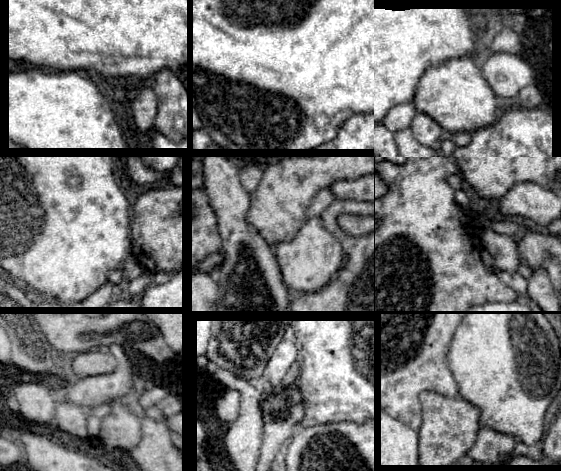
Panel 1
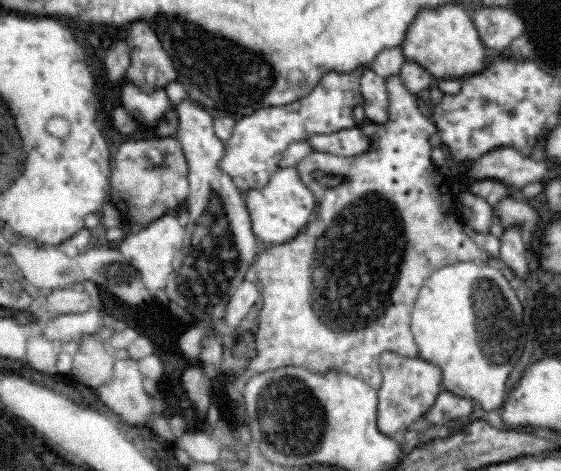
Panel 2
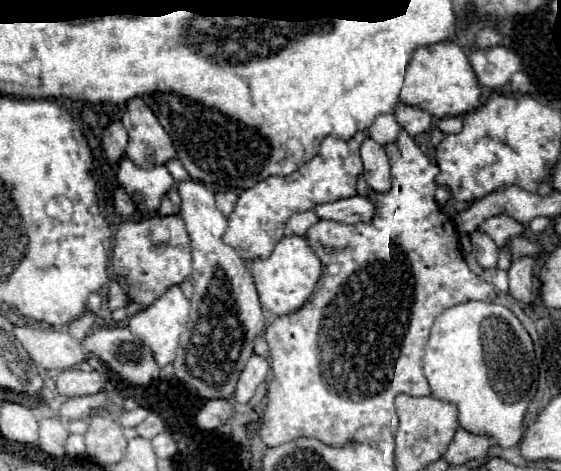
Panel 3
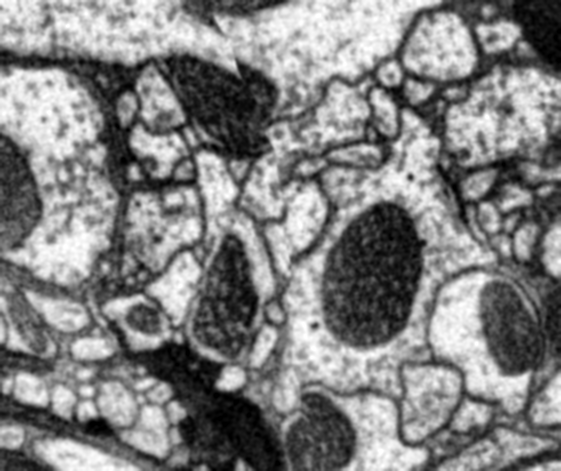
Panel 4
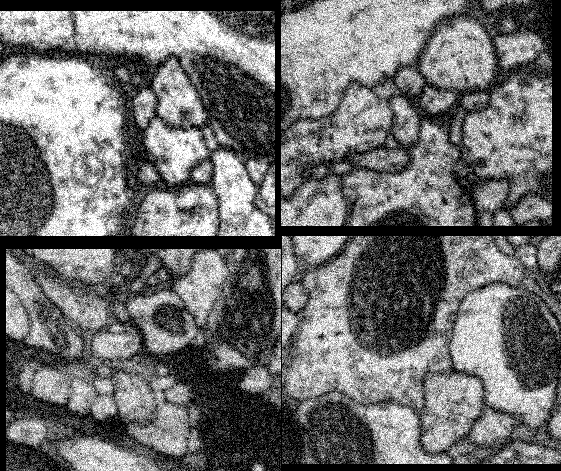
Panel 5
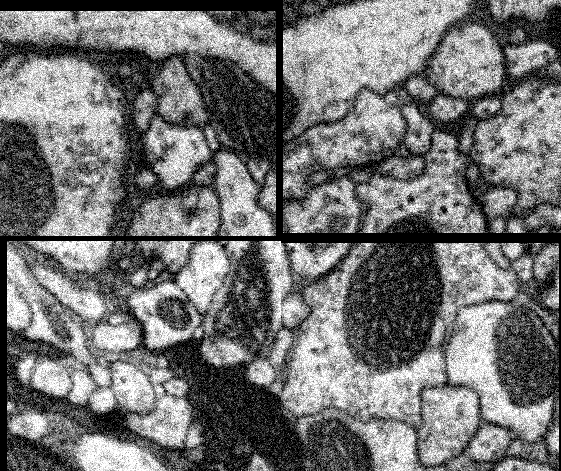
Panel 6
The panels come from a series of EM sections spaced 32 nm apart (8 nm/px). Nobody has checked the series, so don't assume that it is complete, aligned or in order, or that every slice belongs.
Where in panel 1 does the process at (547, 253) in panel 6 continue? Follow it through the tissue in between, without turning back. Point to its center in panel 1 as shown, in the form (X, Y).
(540, 292)

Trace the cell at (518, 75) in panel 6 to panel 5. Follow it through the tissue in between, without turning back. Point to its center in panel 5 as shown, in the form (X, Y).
(512, 50)

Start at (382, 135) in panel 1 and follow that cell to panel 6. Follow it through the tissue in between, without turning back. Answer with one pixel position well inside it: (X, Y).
(419, 140)

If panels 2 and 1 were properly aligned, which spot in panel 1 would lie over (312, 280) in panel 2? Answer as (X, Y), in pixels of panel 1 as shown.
(351, 337)

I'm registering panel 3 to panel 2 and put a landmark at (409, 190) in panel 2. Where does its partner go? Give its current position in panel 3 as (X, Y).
(416, 231)

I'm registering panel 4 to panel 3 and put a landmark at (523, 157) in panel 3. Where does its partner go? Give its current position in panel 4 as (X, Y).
(528, 125)

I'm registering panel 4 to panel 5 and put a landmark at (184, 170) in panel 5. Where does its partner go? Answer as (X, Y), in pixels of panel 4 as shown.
(168, 172)

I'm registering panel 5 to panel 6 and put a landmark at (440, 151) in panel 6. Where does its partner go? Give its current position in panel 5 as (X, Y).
(428, 144)

